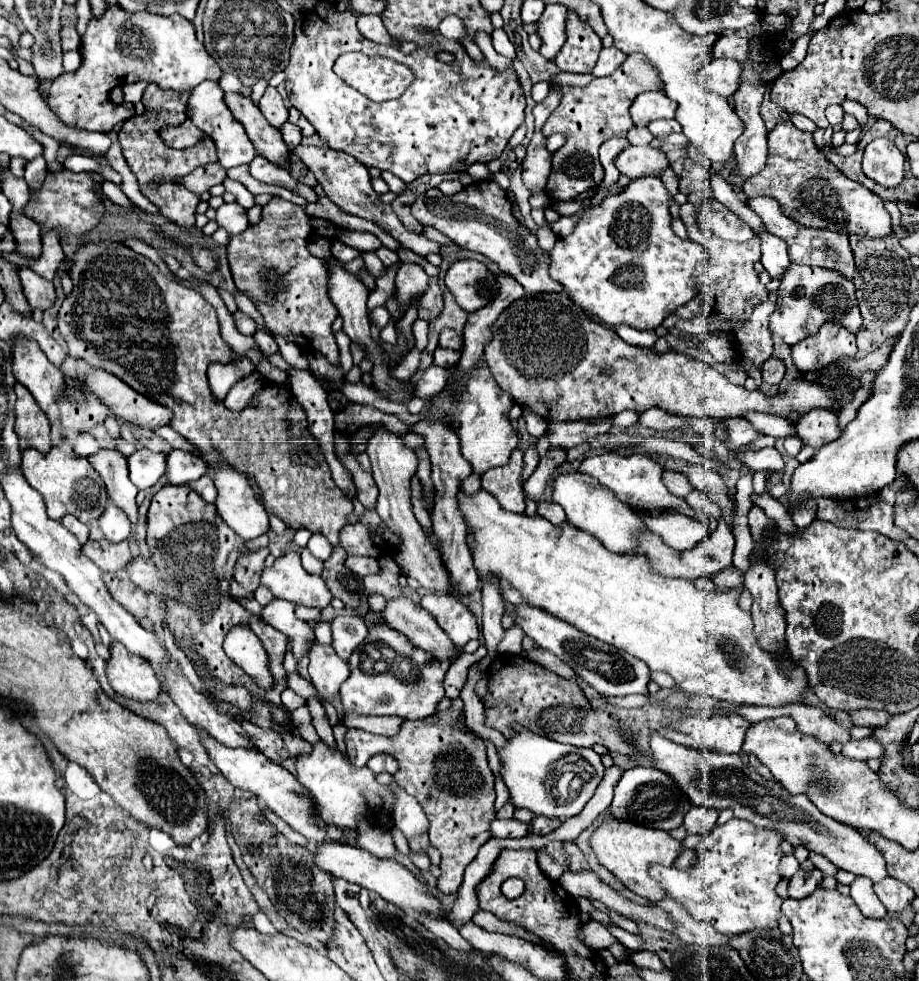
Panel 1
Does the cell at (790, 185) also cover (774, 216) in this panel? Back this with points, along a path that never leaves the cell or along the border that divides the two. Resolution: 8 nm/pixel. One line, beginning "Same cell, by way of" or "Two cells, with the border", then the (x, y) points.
Two cells, with the border (748, 198), (757, 196), (774, 198), (780, 203), (788, 217), (793, 217), (802, 225), (826, 228), (838, 233), (849, 234)

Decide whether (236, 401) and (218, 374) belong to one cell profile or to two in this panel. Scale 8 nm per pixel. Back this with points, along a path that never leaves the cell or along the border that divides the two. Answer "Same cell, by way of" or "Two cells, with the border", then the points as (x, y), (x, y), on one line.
Two cells, with the border (223, 400), (236, 383), (245, 379), (248, 375), (257, 372)

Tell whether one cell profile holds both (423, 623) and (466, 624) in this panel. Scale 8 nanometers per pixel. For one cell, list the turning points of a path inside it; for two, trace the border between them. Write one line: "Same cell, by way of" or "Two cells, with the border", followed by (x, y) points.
Two cells, with the border (420, 604), (428, 613), (431, 613), (431, 616), (434, 616), (438, 625), (440, 625), (440, 629), (443, 629), (444, 633), (450, 636), (454, 644)

